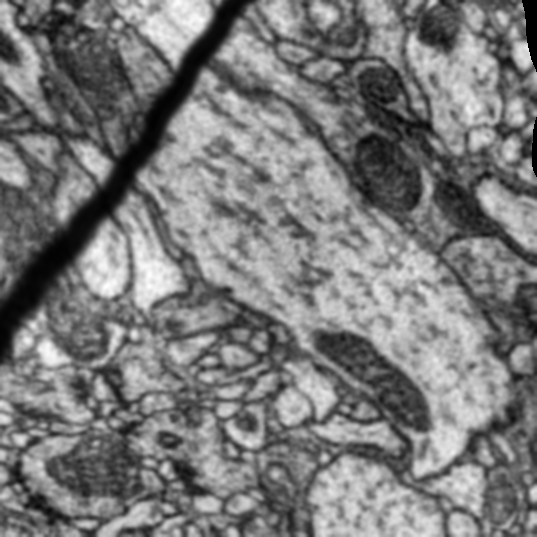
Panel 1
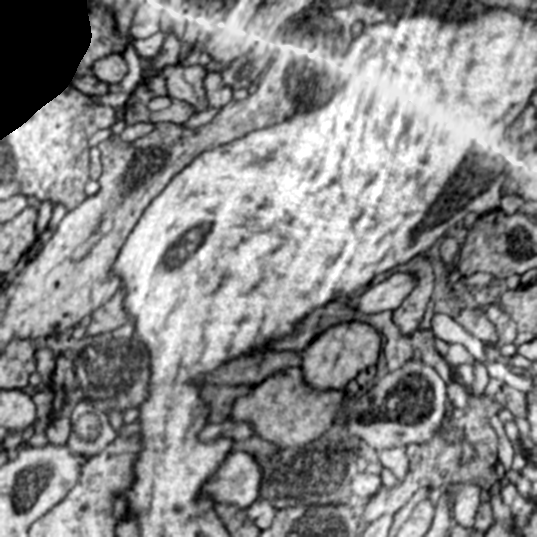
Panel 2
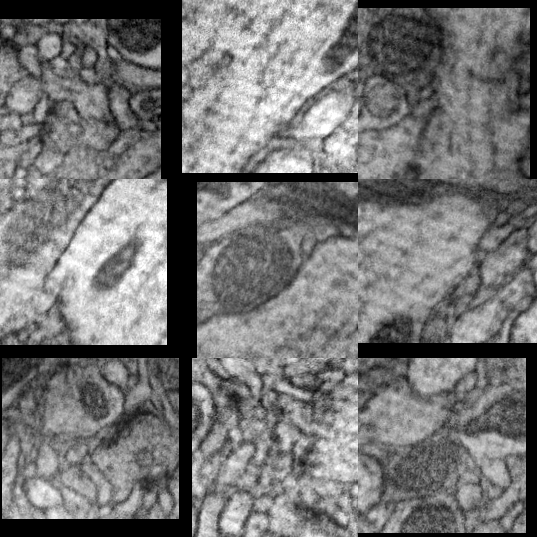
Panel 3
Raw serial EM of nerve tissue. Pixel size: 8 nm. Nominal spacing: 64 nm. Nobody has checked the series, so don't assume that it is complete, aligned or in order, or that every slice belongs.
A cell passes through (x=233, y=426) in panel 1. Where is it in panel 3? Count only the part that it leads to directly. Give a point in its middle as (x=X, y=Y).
(x=80, y=402)

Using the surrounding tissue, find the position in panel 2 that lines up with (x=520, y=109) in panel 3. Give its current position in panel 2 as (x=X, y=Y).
(x=220, y=433)

